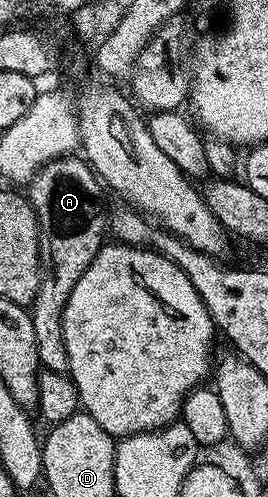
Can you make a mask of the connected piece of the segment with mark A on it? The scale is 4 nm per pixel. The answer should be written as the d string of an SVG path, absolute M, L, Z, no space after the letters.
M75 154L62 156L46 164L25 188L25 195L37 218L39 259L45 269L41 276L45 291L35 297L29 311L33 334L37 338L37 358L43 368L54 372L66 373L69 366L63 333L65 302L73 286L77 286L77 278L81 278L81 274L89 270L89 262L97 258L105 243L103 192L105 193L104 185L90 164Z

